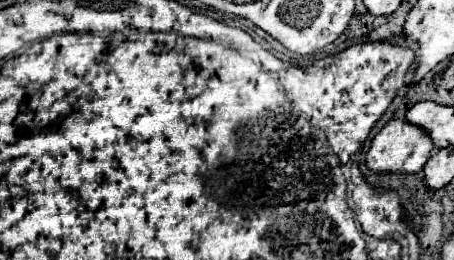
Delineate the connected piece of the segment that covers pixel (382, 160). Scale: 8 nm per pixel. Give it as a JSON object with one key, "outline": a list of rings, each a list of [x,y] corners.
{"outline":[[[390,120],[372,140],[372,146],[366,154],[366,164],[374,172],[420,172],[428,158],[432,156],[432,138],[420,130],[420,126],[412,126],[406,120]]]}

